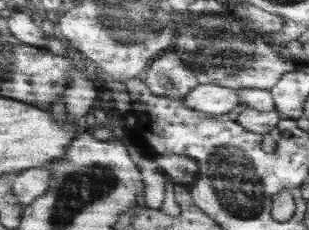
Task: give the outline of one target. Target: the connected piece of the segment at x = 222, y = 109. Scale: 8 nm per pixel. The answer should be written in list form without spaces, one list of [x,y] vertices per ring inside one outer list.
[[[198,84],[185,94],[181,104],[209,116],[234,115],[241,109],[233,89],[214,84]]]

